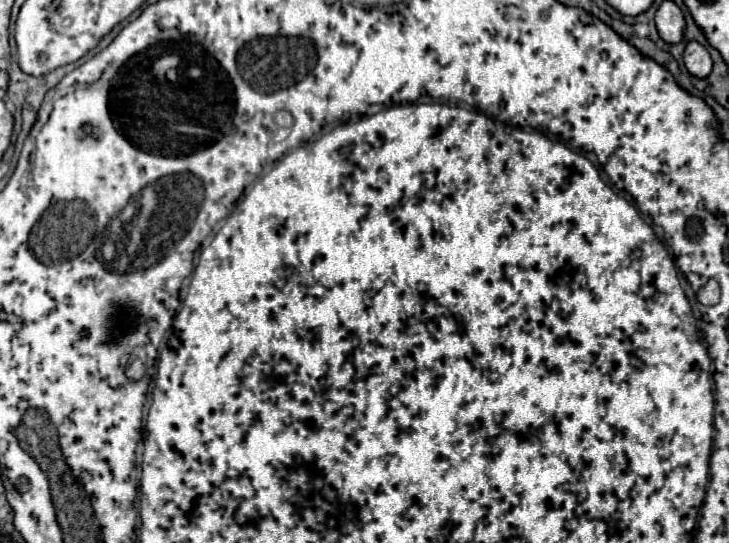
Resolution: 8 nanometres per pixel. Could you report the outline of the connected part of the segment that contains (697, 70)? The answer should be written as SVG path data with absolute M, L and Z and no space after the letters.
M690 41L686 45L686 51L684 51L684 65L686 69L698 77L698 79L704 79L710 75L712 71L712 59L708 55L708 51L698 43L698 41Z

